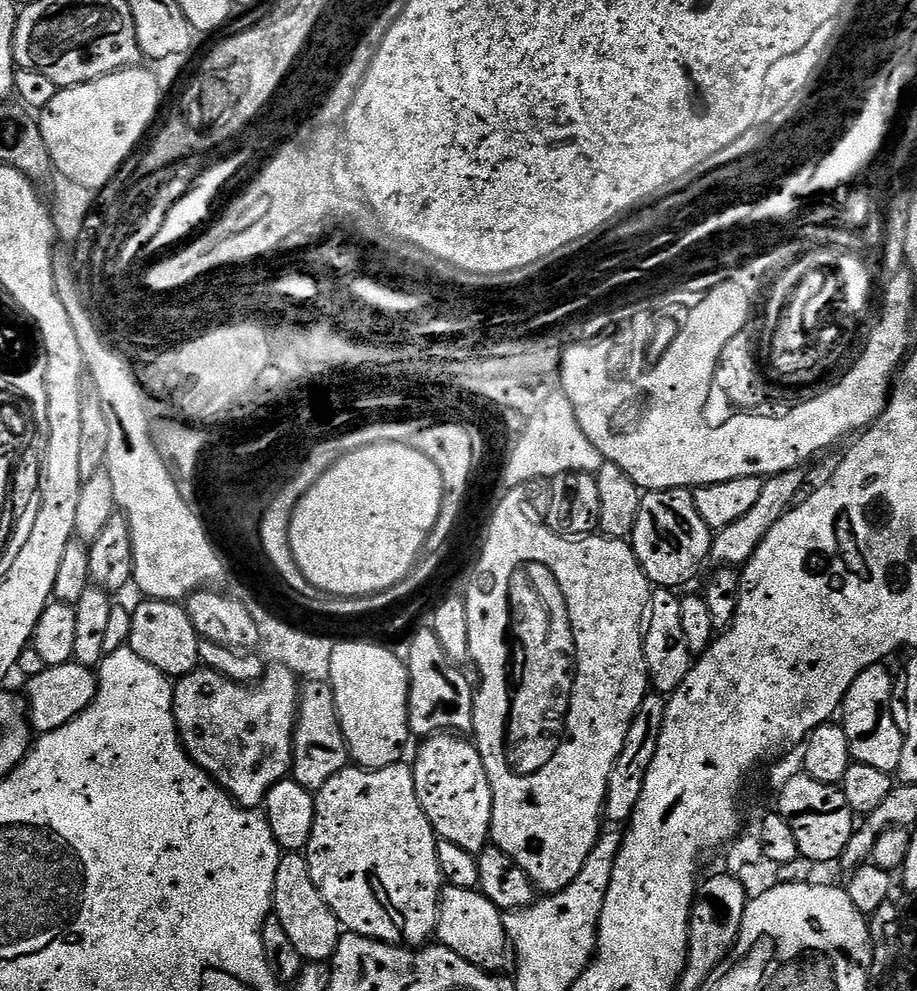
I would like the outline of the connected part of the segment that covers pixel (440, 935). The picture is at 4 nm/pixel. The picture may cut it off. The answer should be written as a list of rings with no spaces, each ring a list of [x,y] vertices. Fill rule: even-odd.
[[[445,887],[440,894],[440,916],[436,920],[435,939],[445,948],[454,950],[466,962],[478,966],[484,972],[500,974],[505,971],[504,963],[509,963],[510,947],[504,917],[499,908],[483,896],[479,890],[471,888]]]

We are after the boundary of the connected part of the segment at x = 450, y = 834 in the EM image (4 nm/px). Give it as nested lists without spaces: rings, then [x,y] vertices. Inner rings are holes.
[[[460,734],[427,737],[411,765],[418,802],[440,840],[454,842],[467,852],[481,853],[492,835],[492,791],[486,766],[475,743]]]

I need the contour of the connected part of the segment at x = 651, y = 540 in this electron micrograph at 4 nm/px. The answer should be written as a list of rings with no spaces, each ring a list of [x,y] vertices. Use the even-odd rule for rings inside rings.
[[[687,488],[645,491],[640,497],[638,518],[632,527],[630,543],[648,576],[649,585],[680,590],[700,572],[712,550],[713,529],[702,522],[702,514],[694,506],[692,492]]]

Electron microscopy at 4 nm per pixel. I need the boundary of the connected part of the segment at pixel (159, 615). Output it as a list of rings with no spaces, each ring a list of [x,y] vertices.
[[[144,598],[141,601],[137,608],[131,609],[132,625],[127,647],[132,648],[138,658],[150,662],[154,670],[169,678],[185,676],[201,667],[198,654],[201,638],[194,630],[194,622],[190,622],[187,607],[183,603],[170,600]]]

